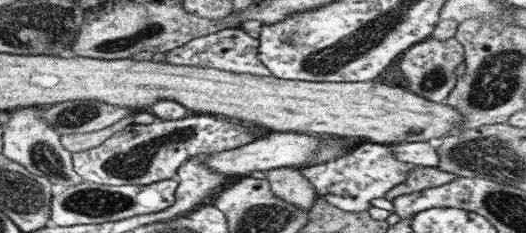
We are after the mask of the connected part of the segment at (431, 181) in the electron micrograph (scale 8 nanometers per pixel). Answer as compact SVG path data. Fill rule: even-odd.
M414 166L408 174L408 177L395 185L386 195L388 201L392 201L399 195L419 192L429 187L438 187L444 185L456 178L454 174L442 171L437 167Z

